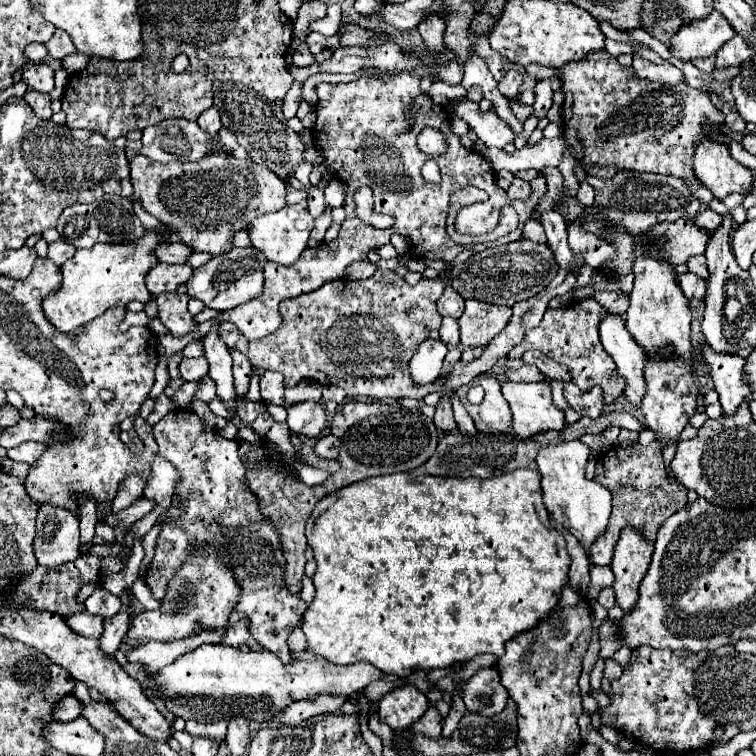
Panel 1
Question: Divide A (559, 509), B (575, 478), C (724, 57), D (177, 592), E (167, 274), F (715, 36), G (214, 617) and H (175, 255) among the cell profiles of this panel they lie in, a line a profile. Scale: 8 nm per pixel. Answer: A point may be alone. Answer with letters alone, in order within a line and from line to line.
A B
C
D G
E
F
H

